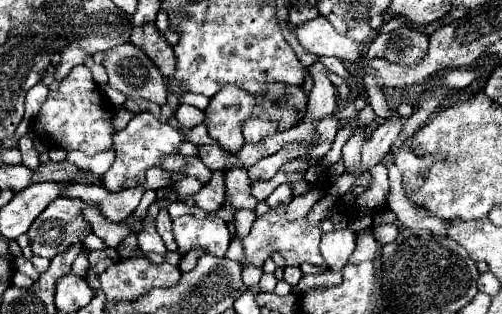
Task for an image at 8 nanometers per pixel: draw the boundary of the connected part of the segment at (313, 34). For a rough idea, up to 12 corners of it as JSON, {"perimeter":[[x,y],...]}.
{"perimeter":[[324,17],[300,25],[296,37],[318,57],[356,63],[364,49]]}

